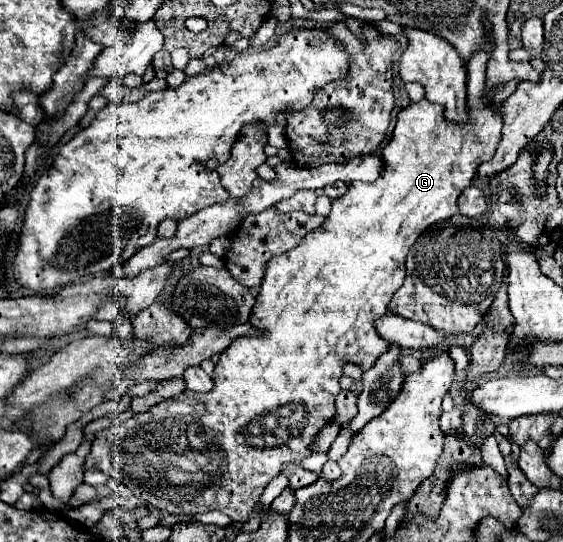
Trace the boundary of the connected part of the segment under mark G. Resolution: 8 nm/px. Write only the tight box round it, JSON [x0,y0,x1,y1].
[84,21,502,523]

